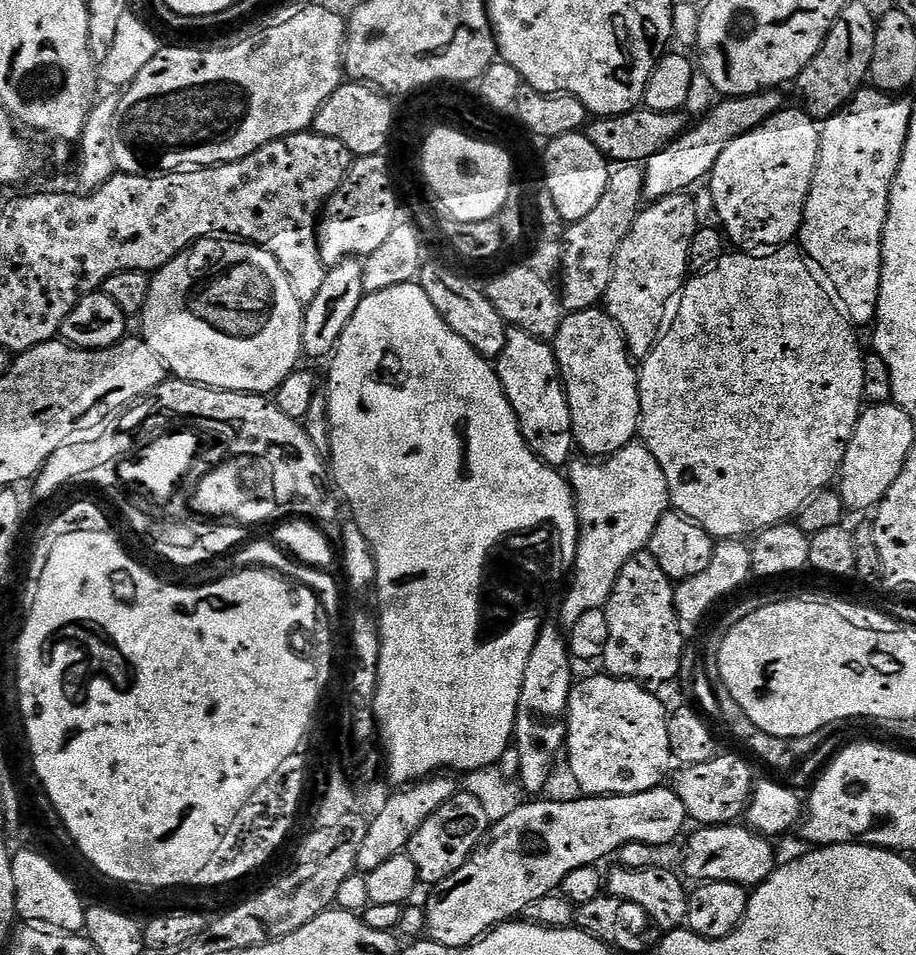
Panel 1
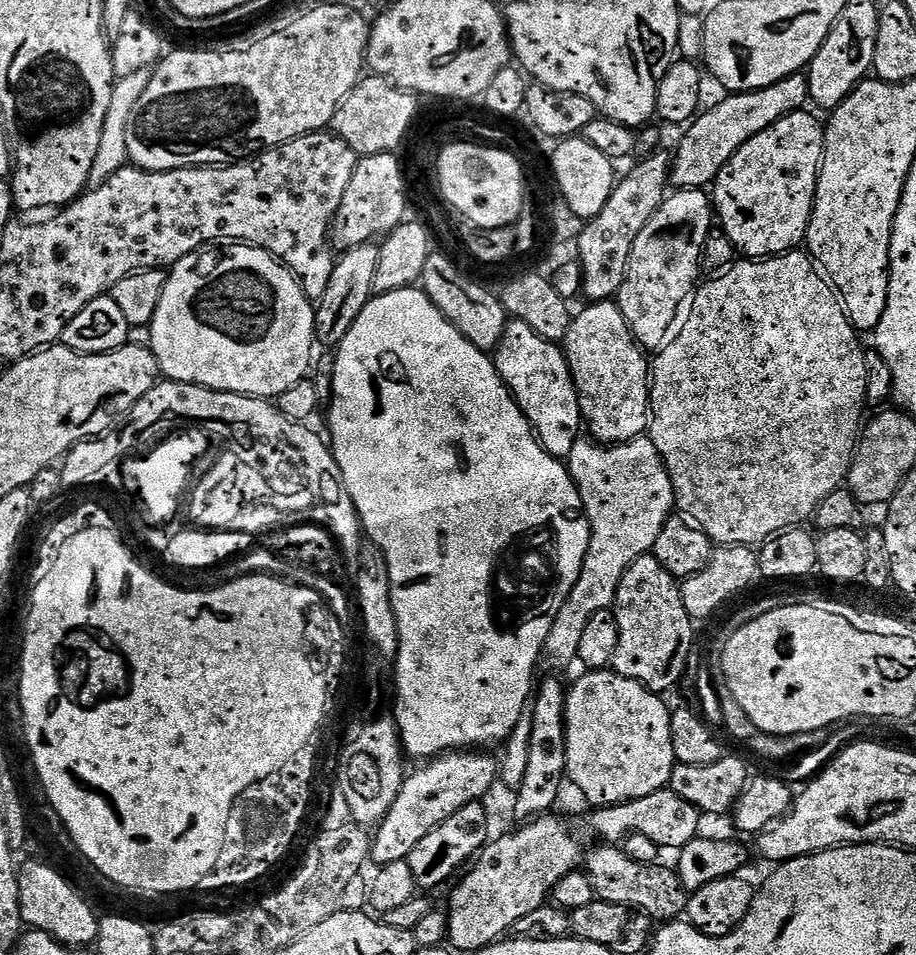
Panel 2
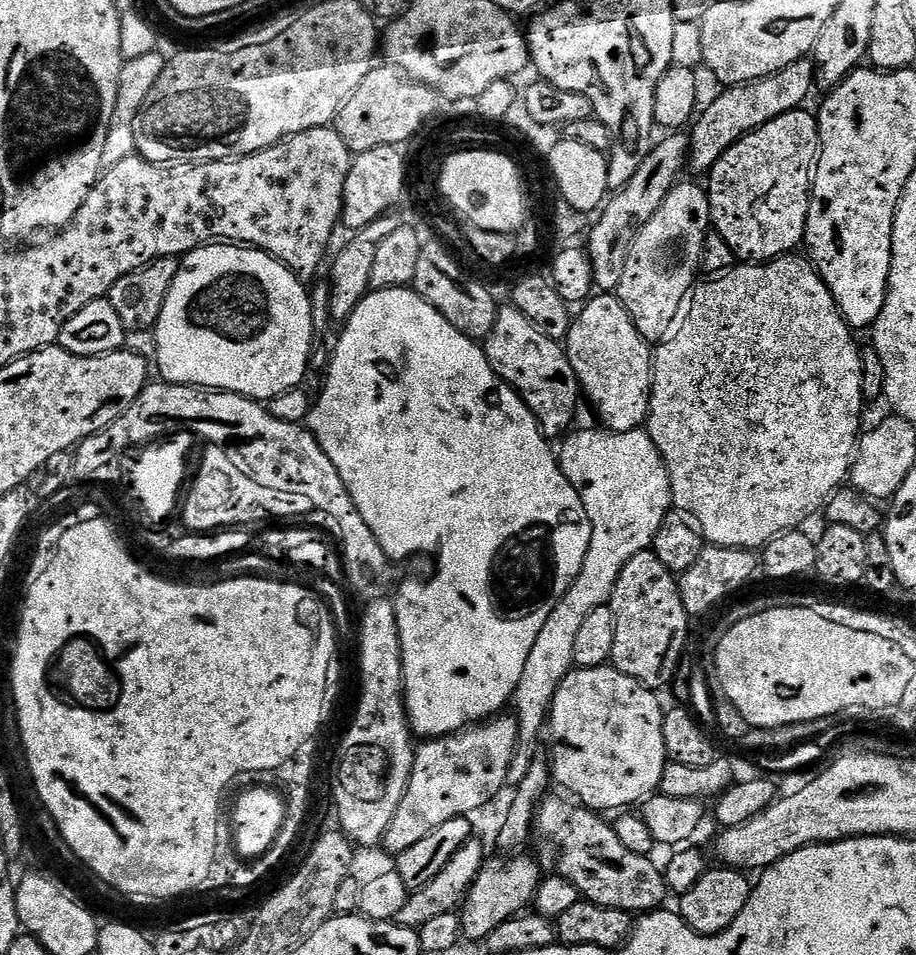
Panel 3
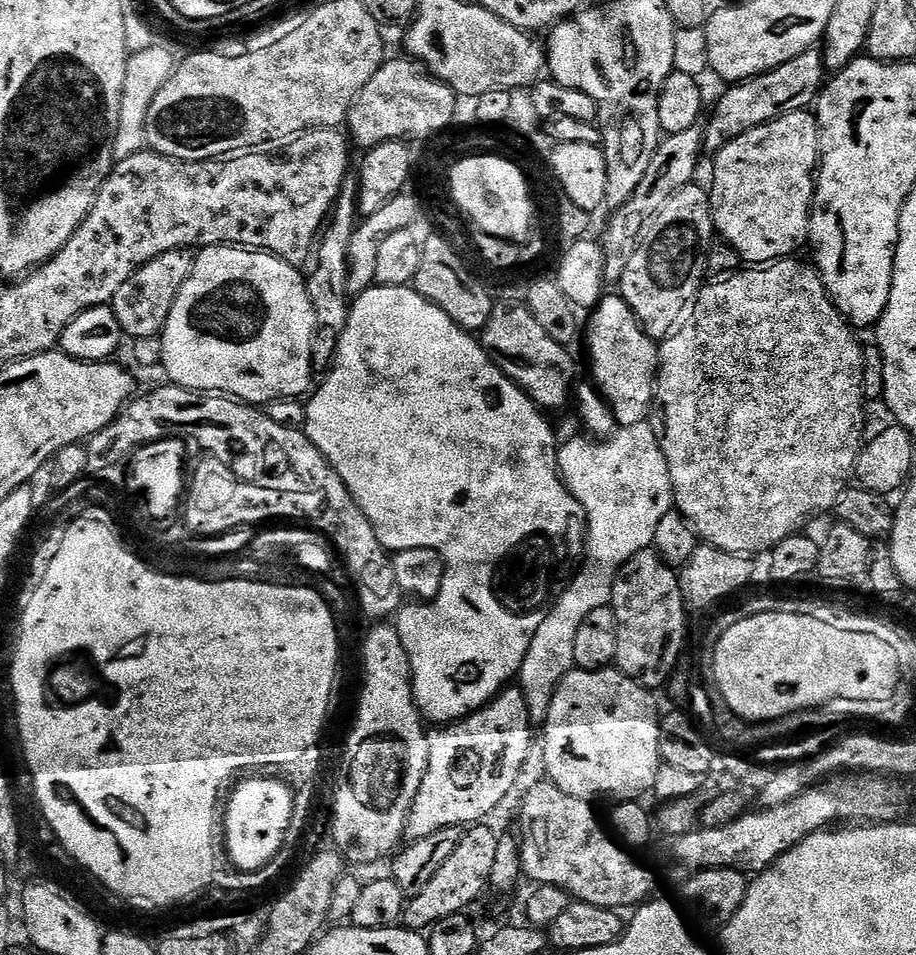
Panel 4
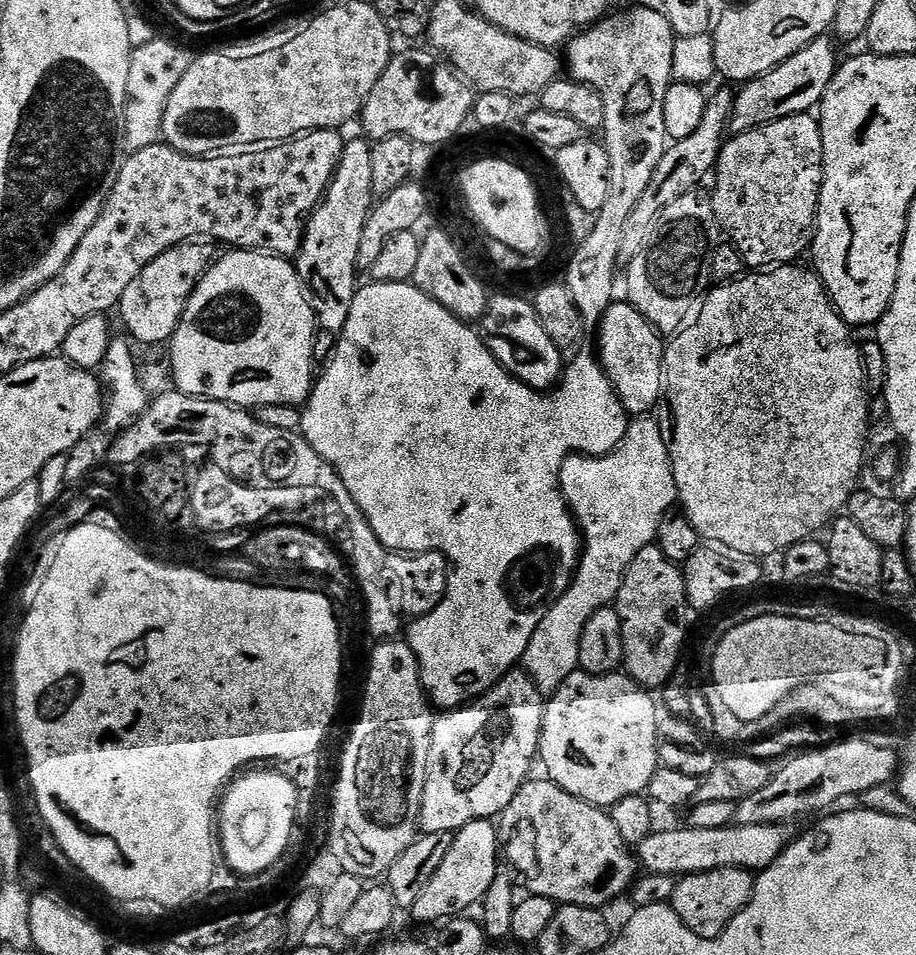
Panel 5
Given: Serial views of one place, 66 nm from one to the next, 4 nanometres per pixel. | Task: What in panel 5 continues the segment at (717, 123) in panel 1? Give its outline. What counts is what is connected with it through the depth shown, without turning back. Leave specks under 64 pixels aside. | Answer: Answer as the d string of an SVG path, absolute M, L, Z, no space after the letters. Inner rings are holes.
M823 35L818 37L817 40L811 40L802 51L790 58L786 58L786 62L782 62L777 68L771 68L766 74L756 76L752 80L747 81L741 87L744 89L735 93L732 102L732 117L728 119L728 132L732 134L749 132L755 128L762 127L764 124L781 120L787 116L803 116L811 113L826 94L826 86L830 86L830 82L834 78L838 67L836 48L828 39L827 35Z

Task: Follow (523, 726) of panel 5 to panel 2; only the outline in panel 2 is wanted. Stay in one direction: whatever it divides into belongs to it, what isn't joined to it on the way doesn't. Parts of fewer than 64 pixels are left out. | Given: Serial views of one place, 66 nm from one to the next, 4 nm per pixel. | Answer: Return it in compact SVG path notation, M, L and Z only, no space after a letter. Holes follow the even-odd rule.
M449 750L429 759L417 772L409 771L404 785L394 798L394 806L375 825L370 840L370 860L376 866L407 860L410 850L430 834L450 814L458 814L462 806L483 801L492 784L498 780L498 760L494 755L483 756L480 750Z

